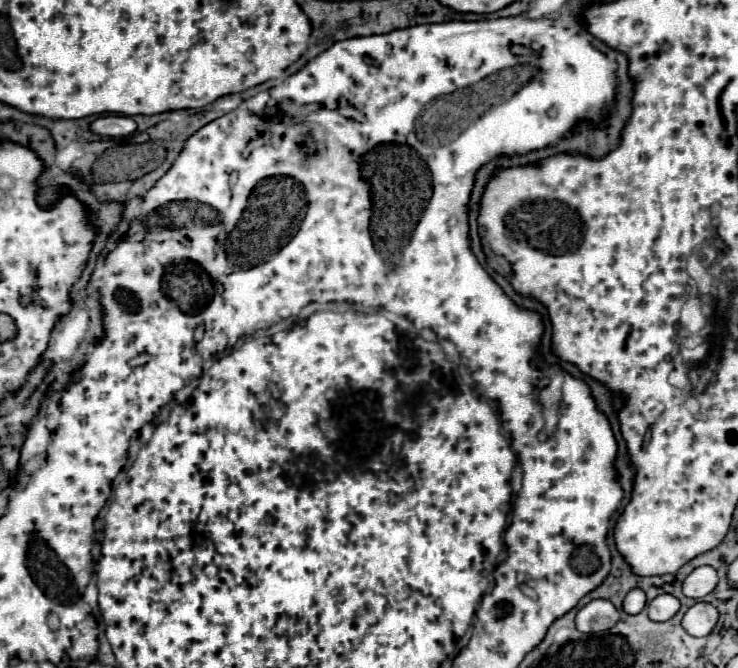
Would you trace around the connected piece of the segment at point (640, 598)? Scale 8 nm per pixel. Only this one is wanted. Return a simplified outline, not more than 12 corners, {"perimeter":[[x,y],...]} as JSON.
{"perimeter":[[631,590],[623,600],[627,614],[639,614],[647,606],[645,592]]}

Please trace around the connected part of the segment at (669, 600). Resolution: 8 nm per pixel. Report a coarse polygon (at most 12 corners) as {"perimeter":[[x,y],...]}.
{"perimeter":[[657,596],[649,606],[649,618],[665,622],[679,610],[675,596]]}

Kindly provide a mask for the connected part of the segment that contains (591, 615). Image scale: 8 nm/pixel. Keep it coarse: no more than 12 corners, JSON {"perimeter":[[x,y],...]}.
{"perimeter":[[593,600],[577,612],[581,632],[605,632],[619,620],[609,600]]}

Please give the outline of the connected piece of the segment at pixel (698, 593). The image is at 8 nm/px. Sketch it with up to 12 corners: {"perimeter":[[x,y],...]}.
{"perimeter":[[711,566],[695,568],[683,582],[683,594],[703,598],[719,578]]}

